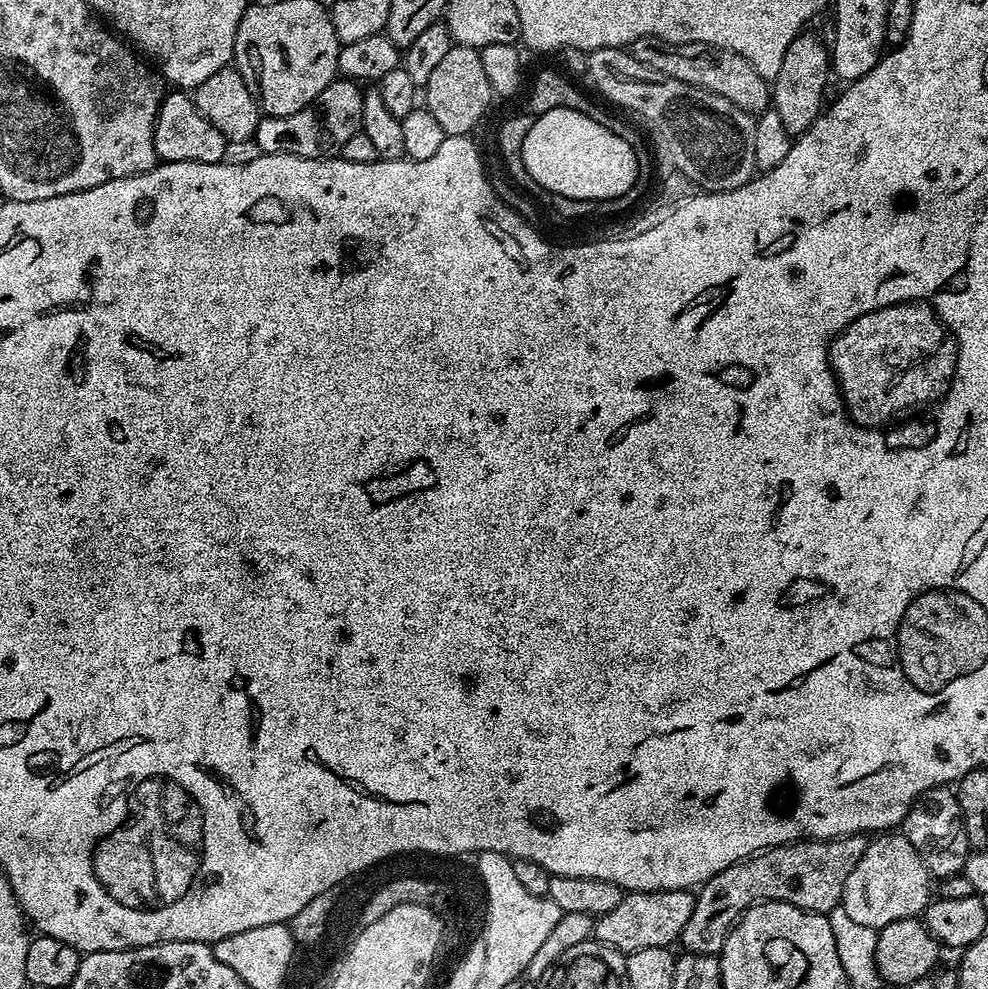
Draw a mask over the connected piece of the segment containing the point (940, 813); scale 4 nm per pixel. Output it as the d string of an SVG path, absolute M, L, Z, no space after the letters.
M951 787L931 788L913 800L904 818L902 834L910 842L910 846L918 850L929 873L937 881L948 880L963 873L970 855L970 845L960 803Z

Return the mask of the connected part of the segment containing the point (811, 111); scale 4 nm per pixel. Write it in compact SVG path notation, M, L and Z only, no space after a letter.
M802 30L790 42L782 58L782 67L771 81L771 107L782 118L782 126L794 138L800 136L820 116L825 107L824 87L830 81L830 48L809 30Z

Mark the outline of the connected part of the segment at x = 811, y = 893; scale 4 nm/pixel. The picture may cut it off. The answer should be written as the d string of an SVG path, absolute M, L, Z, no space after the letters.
M867 835L841 836L838 840L797 840L794 844L780 844L777 848L765 848L747 860L738 862L734 866L726 866L714 878L699 885L695 893L693 914L682 930L679 938L681 945L690 952L717 955L728 937L729 930L736 923L738 917L747 908L759 904L761 900L781 900L790 906L798 906L804 912L819 912L827 914L834 908L841 907L840 899L846 886L846 878L850 878L850 870L858 866L858 858L866 854L870 843Z

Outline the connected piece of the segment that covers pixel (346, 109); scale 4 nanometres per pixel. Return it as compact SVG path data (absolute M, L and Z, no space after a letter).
M337 78L330 82L330 86L326 86L326 90L322 90L322 94L318 94L318 98L314 98L314 102L310 102L310 106L306 106L294 114L286 114L285 116L265 115L261 118L258 122L254 144L257 144L260 147L257 149L266 156L290 154L291 156L310 158L311 160L326 160L335 157L341 146L350 138L354 138L356 132L361 131L363 101L364 92L357 81Z

